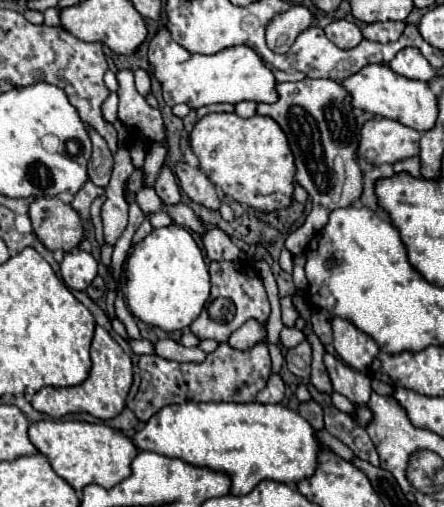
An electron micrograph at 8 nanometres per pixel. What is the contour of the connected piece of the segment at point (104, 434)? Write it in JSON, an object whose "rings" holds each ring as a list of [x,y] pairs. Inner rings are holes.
{"rings":[[[39,421],[29,427],[31,443],[49,457],[51,467],[59,477],[63,477],[75,491],[83,491],[87,485],[97,483],[105,489],[115,487],[131,475],[131,461],[137,457],[139,449],[133,439],[117,429],[97,423],[81,421]]]}

